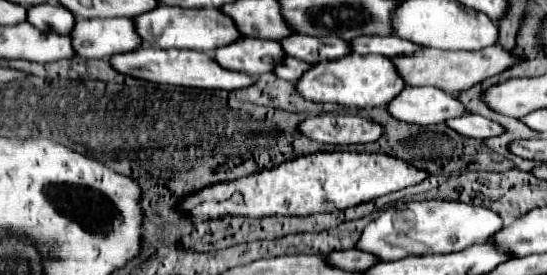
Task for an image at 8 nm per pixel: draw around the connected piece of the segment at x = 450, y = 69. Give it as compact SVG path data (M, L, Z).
M494 44L476 52L442 52L436 48L424 48L422 52L414 52L408 56L392 58L396 64L400 76L410 86L434 86L440 88L452 96L458 96L464 90L470 90L472 86L484 82L486 78L492 78L496 74L502 74L508 68L514 68L522 62L522 58L514 56L510 50L504 50L502 46Z

